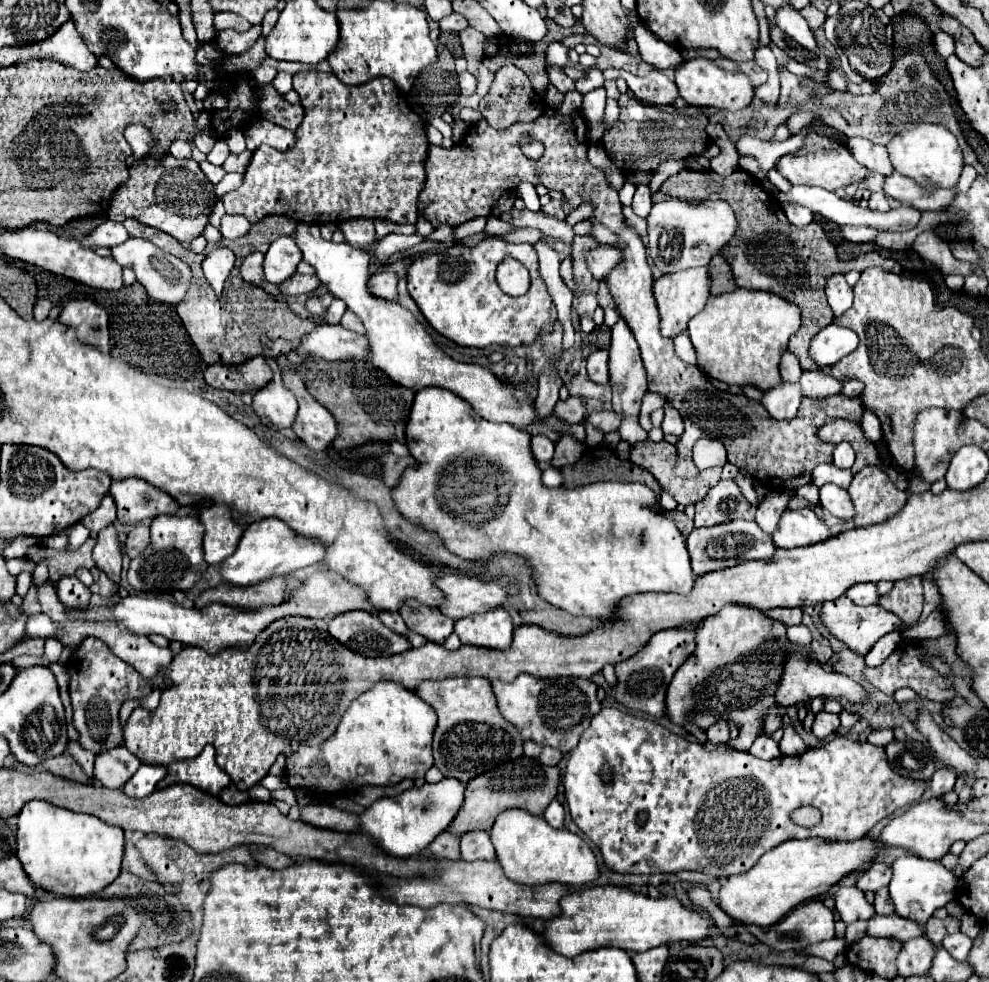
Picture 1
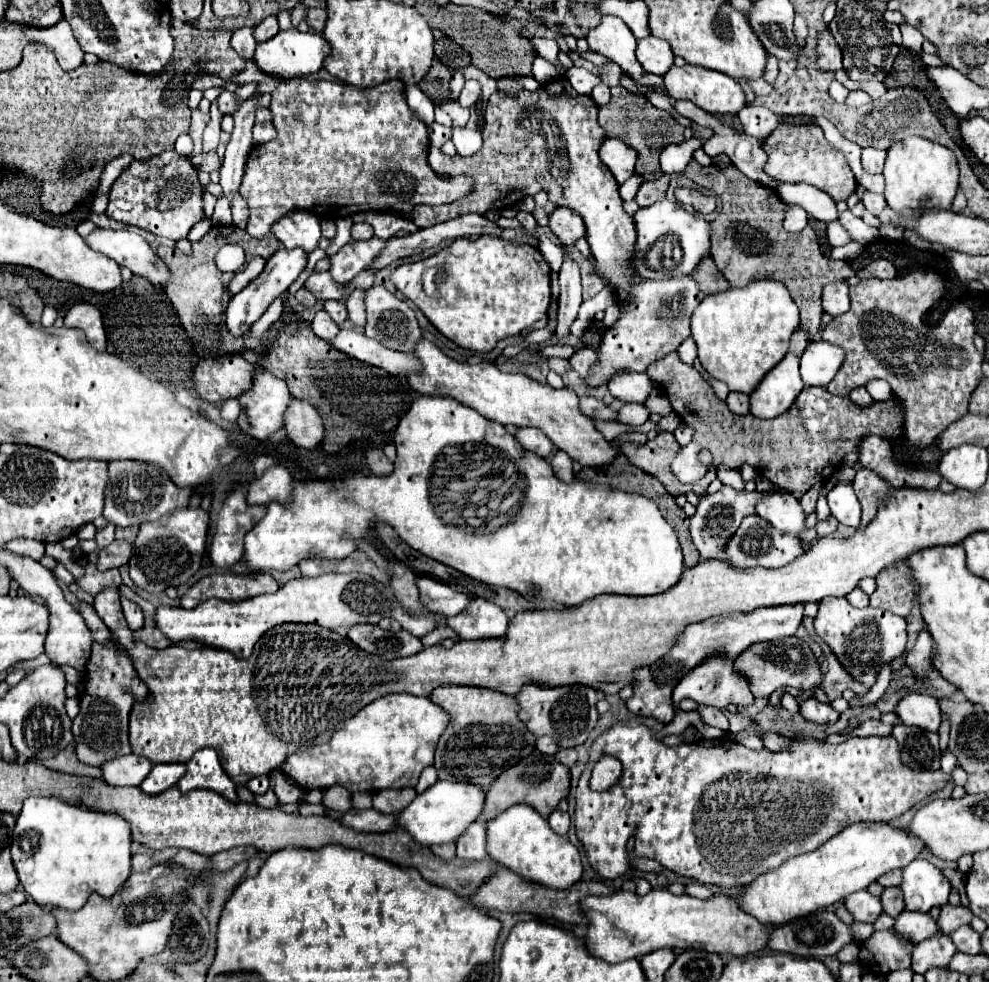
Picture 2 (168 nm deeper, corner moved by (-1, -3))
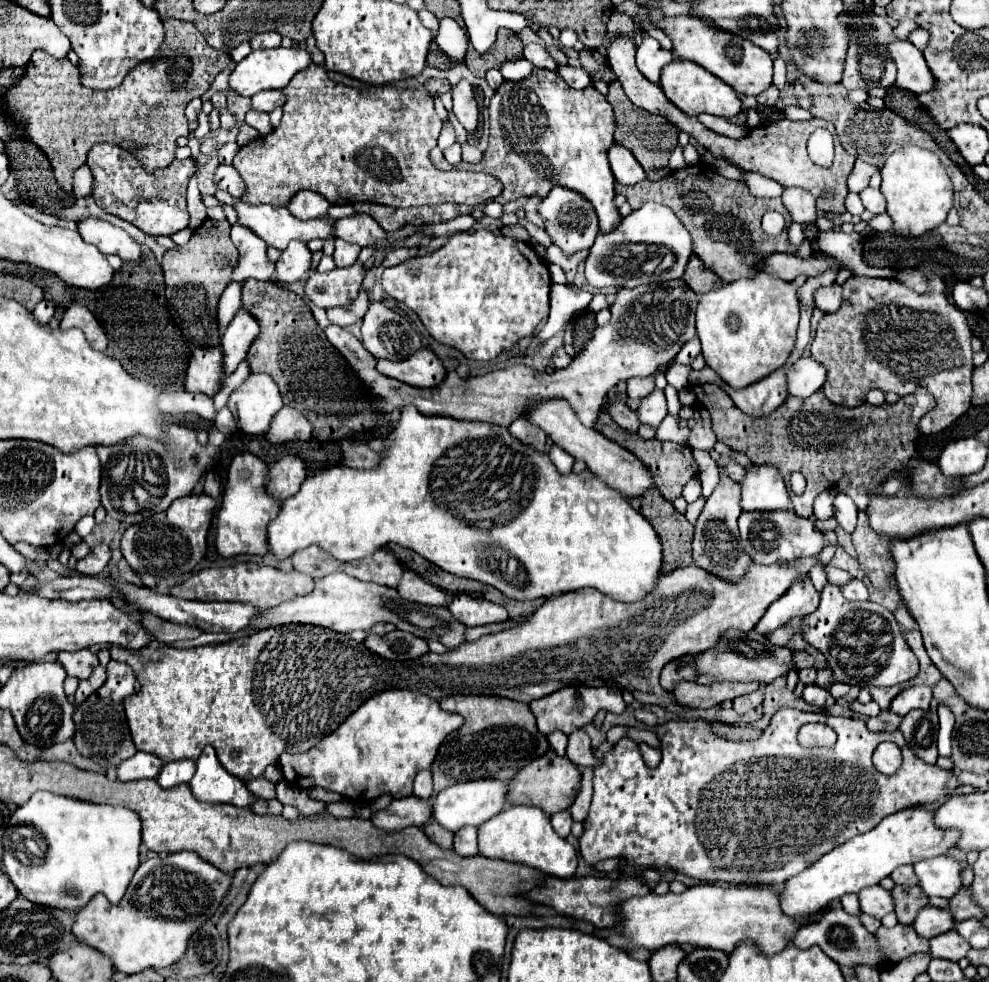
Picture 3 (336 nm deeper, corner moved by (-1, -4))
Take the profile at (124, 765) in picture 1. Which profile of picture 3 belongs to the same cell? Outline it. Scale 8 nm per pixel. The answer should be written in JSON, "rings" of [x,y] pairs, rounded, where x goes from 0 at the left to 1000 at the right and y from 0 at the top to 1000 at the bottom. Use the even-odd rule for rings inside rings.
{"rings":[[[139,766],[137,770],[124,774],[124,778],[118,780],[118,792],[122,796],[137,796],[145,792],[157,792],[163,784],[165,776],[149,766]]]}

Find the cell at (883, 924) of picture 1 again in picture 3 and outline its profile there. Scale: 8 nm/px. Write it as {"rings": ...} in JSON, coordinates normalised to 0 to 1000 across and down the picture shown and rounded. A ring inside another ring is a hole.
{"rings":[[[935,923],[925,939],[921,941],[925,945],[925,949],[933,955],[943,955],[943,953],[949,953],[958,947],[962,947],[966,943],[962,931],[958,927],[949,927],[949,925],[943,925],[943,923]]]}

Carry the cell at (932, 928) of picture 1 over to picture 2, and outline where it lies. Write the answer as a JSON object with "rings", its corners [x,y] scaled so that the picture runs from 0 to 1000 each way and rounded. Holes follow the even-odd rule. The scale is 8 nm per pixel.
{"rings":[[[956,920],[951,924],[951,932],[947,936],[949,940],[949,946],[951,950],[956,952],[962,952],[966,946],[970,946],[972,942],[980,942],[984,936],[984,930],[980,924],[974,924],[974,922],[962,922],[962,920]]]}

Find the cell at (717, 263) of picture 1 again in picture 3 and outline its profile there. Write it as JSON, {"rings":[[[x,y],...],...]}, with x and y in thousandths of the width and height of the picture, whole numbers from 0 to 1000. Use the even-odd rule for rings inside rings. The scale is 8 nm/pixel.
{"rings":[[[699,261],[697,269],[693,273],[691,285],[697,289],[697,293],[703,299],[713,299],[717,295],[723,295],[723,293],[733,291],[733,287],[727,281],[723,281],[723,277],[719,277],[705,261]]]}

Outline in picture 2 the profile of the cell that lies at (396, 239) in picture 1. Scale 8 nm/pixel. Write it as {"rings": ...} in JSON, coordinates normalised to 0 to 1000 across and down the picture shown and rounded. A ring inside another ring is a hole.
{"rings":[[[375,241],[371,245],[357,245],[343,254],[341,260],[335,262],[335,282],[339,286],[355,286],[363,276],[367,276],[387,254],[387,243]]]}

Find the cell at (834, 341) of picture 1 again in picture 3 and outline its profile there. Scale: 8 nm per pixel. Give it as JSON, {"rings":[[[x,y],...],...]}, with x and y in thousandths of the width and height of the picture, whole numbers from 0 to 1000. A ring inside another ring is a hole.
{"rings":[[[822,363],[808,365],[798,377],[796,377],[796,393],[798,393],[798,403],[808,403],[816,405],[824,397],[832,395],[836,383],[836,375],[828,371]]]}

